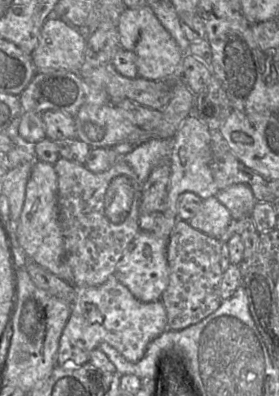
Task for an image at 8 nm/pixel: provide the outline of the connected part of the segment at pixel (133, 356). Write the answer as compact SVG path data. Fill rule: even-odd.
M111 275L99 286L76 288L71 316L59 340L56 366L88 363L90 353L101 343L111 345L128 361L138 362L150 342L167 330L166 309L160 300L150 303L137 300L128 288Z

